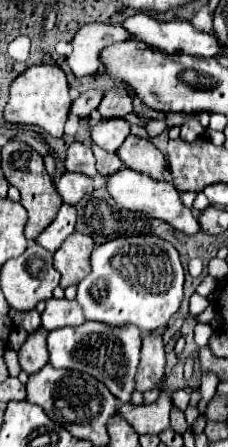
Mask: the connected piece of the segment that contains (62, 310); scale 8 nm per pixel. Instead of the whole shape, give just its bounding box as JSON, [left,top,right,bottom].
[42,300,84,330]

